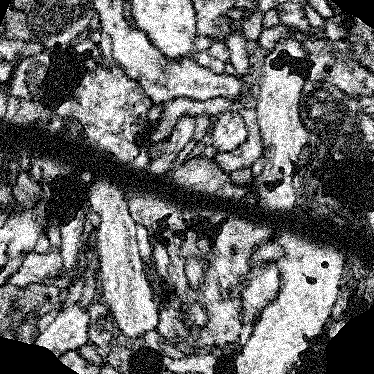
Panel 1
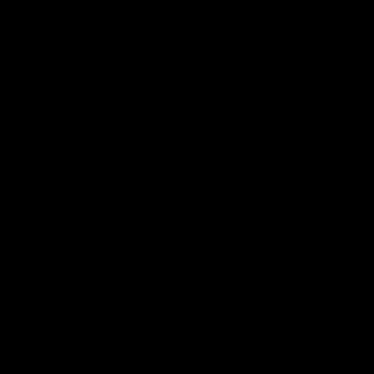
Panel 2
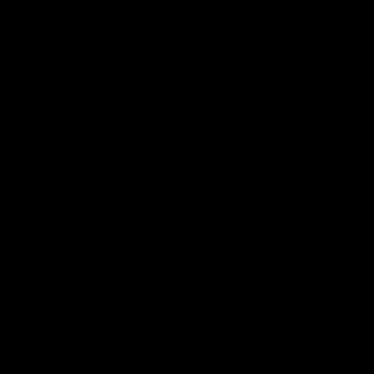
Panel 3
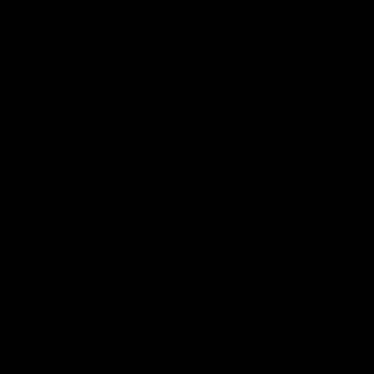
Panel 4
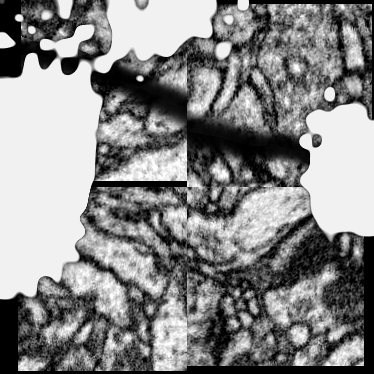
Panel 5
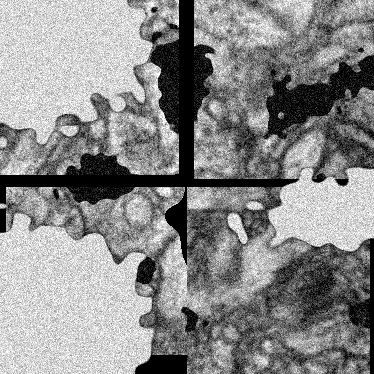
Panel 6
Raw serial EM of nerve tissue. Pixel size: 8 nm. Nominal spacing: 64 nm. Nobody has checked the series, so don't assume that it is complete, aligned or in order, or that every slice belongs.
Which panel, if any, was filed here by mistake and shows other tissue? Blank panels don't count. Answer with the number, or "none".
none

